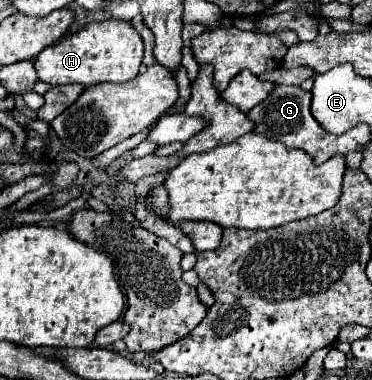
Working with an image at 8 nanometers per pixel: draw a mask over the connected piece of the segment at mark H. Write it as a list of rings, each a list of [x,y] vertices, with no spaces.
[[[108,19],[98,23],[88,23],[84,29],[72,37],[64,37],[56,45],[46,47],[36,57],[38,79],[48,85],[80,83],[84,87],[96,83],[126,83],[138,75],[144,55],[144,43],[136,29],[120,19]]]

